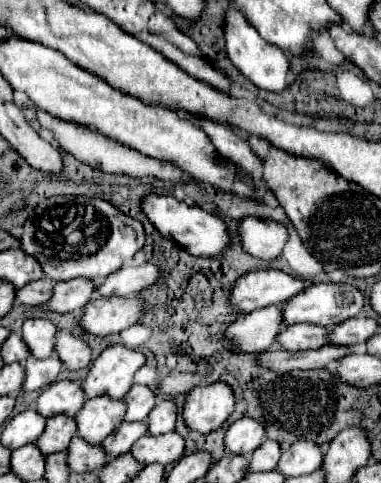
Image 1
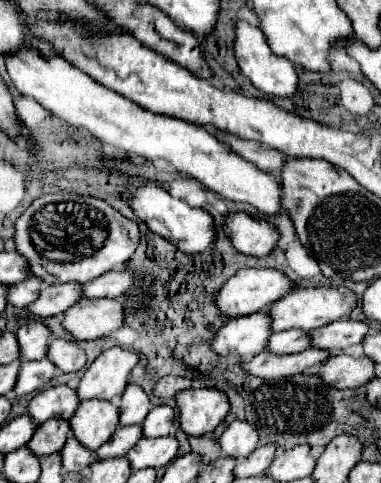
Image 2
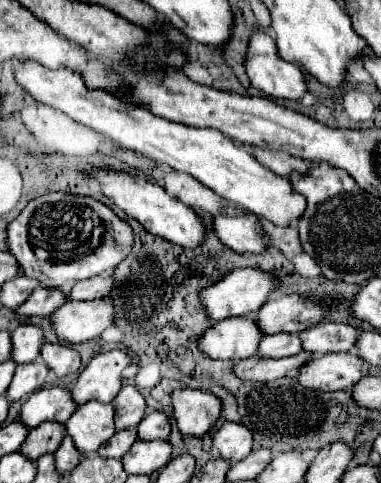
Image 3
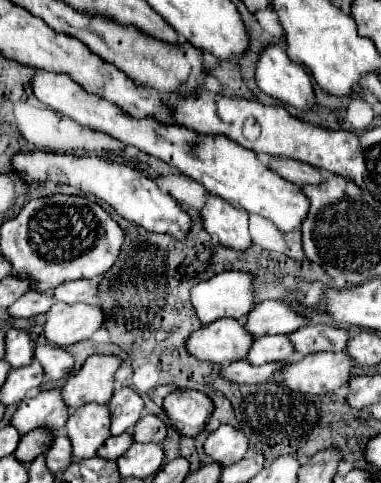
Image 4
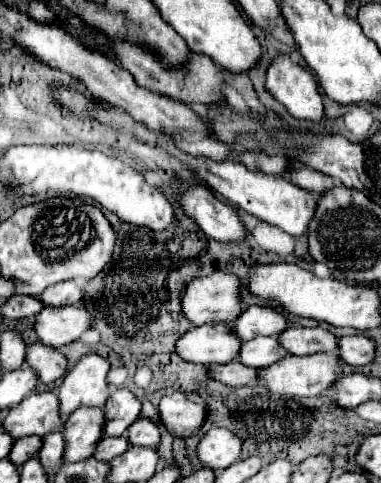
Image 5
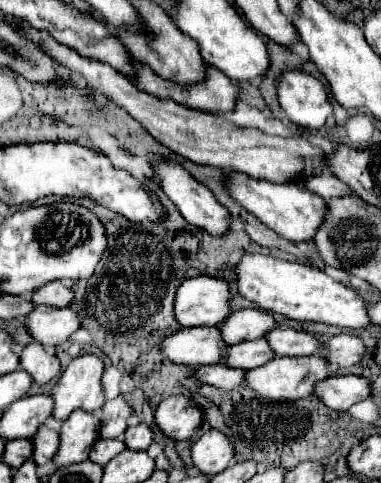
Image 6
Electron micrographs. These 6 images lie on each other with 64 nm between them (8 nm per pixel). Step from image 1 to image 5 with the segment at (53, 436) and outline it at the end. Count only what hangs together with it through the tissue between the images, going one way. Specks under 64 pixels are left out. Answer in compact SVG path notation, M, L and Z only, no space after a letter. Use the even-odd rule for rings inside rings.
M24 436L18 438L16 444L12 446L12 456L8 456L8 460L12 460L16 466L26 464L30 458L34 458L42 448L42 438L40 436Z

